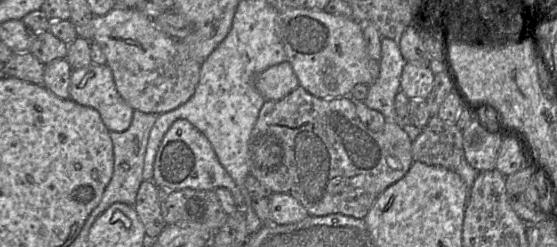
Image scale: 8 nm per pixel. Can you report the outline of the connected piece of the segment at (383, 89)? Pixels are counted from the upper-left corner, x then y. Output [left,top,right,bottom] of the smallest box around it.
[363,37,410,127]

